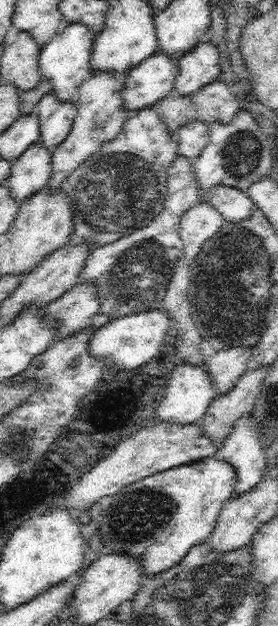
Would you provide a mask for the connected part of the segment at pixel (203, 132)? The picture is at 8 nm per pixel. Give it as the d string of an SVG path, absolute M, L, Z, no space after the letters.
M199 120L185 124L175 134L178 156L196 159L201 155L210 137L210 127Z

